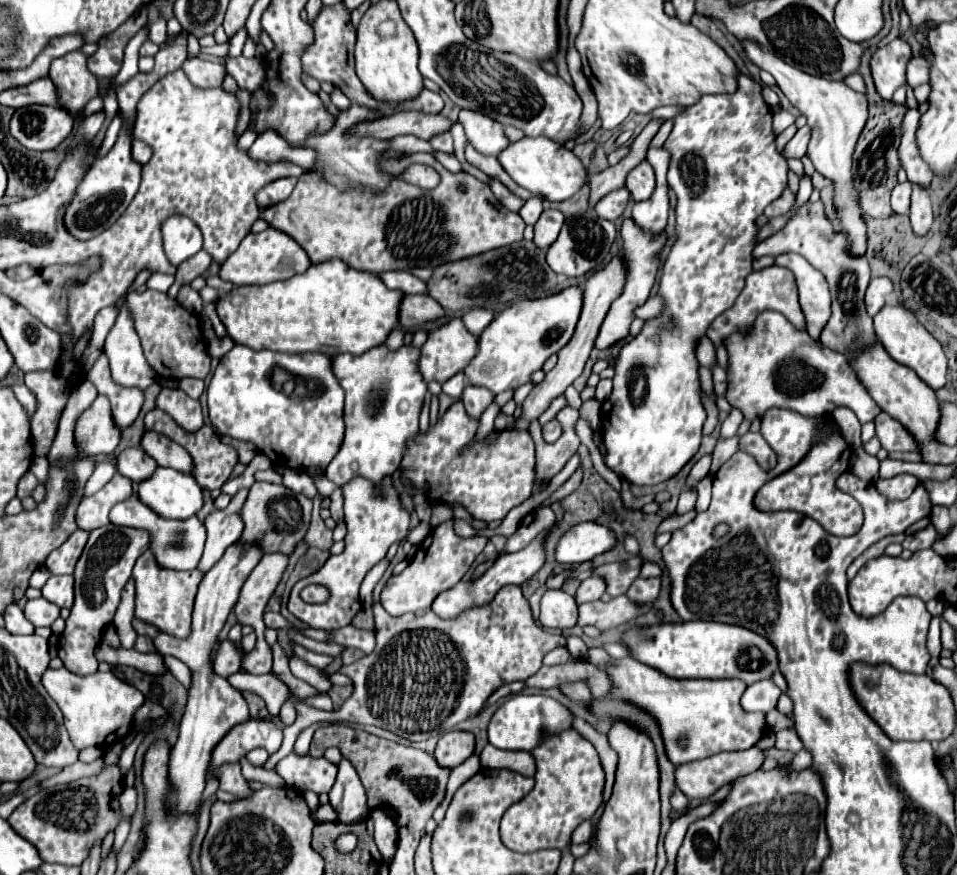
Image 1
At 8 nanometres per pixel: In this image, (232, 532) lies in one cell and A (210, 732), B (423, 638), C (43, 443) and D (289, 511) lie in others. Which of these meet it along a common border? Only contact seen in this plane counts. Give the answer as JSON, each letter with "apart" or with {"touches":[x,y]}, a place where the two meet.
{"A":{"touches":[221,556]},"B":"apart","C":"apart","D":{"touches":[240,516]}}

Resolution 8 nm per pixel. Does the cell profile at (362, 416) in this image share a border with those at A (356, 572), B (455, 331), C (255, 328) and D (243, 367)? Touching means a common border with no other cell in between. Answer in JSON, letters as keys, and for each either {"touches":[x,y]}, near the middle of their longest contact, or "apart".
{"A":{"touches":[366,478]},"B":{"touches":[418,371]},"C":{"touches":[356,355]},"D":{"touches":[343,410]}}

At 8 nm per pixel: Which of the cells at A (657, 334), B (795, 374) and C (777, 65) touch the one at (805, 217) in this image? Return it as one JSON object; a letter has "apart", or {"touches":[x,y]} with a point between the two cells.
{"A":{"touches":[774,199]},"B":{"touches":[831,348]},"C":{"touches":[847,246]}}

